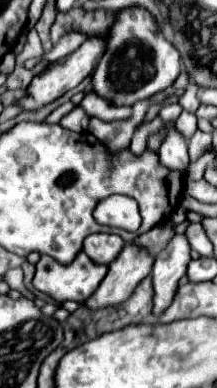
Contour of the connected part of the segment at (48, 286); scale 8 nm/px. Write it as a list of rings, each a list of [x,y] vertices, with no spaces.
[[[79,252],[71,264],[59,264],[51,256],[41,254],[33,286],[51,296],[55,302],[83,302],[95,292],[105,274],[107,266],[91,262],[83,252]]]

